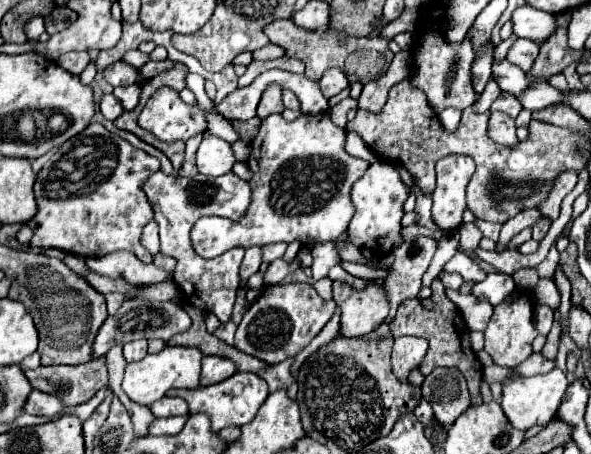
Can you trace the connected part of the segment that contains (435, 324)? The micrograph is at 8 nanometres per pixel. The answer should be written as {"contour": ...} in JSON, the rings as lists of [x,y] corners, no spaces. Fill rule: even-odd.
{"contour":[[[435,278],[431,282],[431,302],[433,302],[433,308],[427,310],[419,298],[413,298],[413,300],[405,300],[399,304],[397,308],[397,316],[389,322],[389,330],[393,334],[393,338],[399,338],[399,336],[423,336],[423,338],[429,338],[429,350],[425,354],[425,360],[419,368],[419,372],[423,376],[427,376],[433,368],[437,366],[455,366],[463,372],[463,376],[467,378],[467,384],[469,384],[469,392],[471,392],[471,398],[473,398],[473,406],[479,406],[483,404],[481,400],[481,392],[479,392],[479,386],[481,386],[481,380],[483,380],[483,366],[481,362],[477,360],[475,352],[471,350],[469,346],[469,328],[457,308],[457,304],[453,304],[447,294],[445,294],[445,288],[441,284],[439,278]]]}

